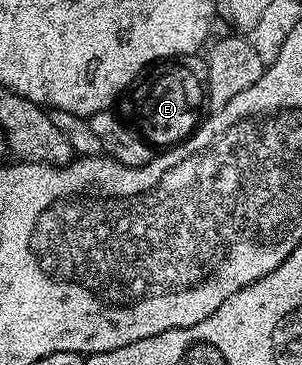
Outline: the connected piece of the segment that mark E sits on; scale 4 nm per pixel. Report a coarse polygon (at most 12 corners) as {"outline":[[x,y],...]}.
{"outline":[[206,59],[158,61],[130,96],[139,135],[174,146],[199,127]]}

